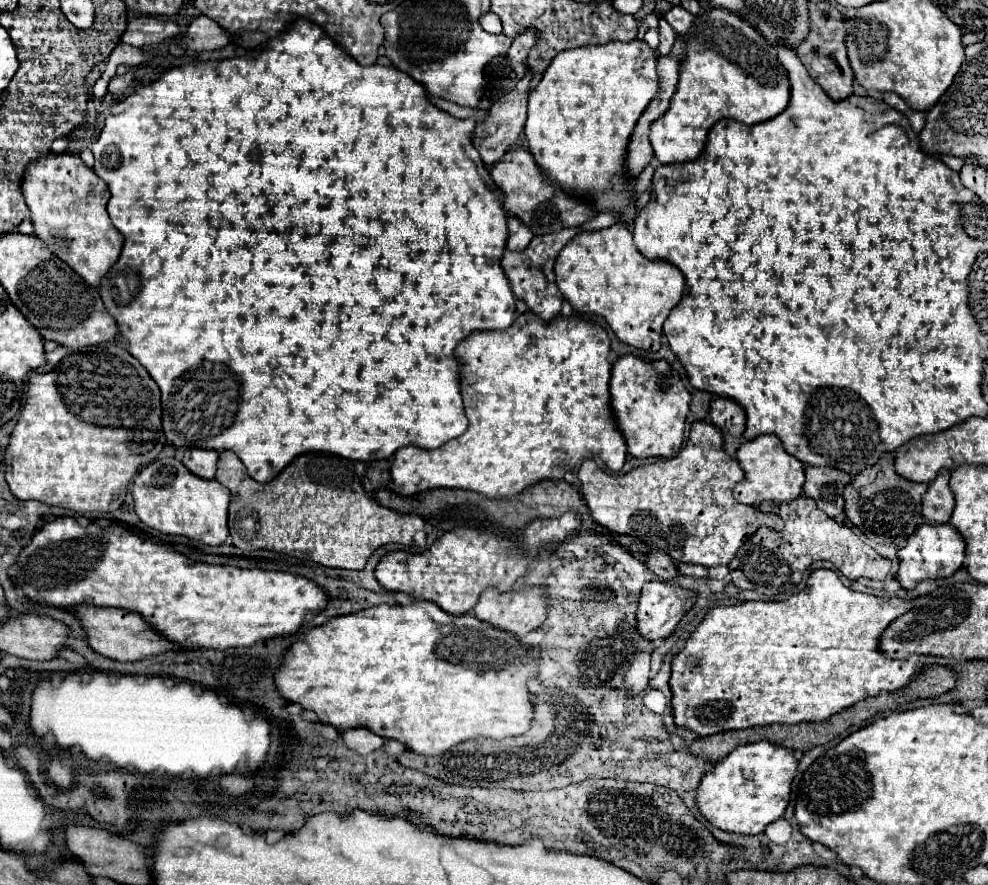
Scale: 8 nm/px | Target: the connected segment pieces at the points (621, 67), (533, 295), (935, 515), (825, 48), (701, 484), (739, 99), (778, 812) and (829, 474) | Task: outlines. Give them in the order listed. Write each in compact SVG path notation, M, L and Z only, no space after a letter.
M632 39L628 43L610 41L604 45L584 45L560 51L544 71L540 85L534 91L530 91L528 97L528 121L524 133L530 151L534 153L534 159L546 173L546 177L556 185L568 189L570 193L588 197L600 211L614 209L616 213L624 213L622 221L632 221L636 213L634 203L630 203L634 183L622 181L624 153L628 137L640 113L646 109L648 101L656 97L658 91L656 65L658 53L644 39Z
M576 227L576 229L562 229L562 231L550 233L550 235L538 235L530 241L530 245L524 251L506 251L502 257L502 267L506 271L506 277L510 281L514 295L518 299L526 301L530 311L534 311L536 315L540 315L544 319L552 319L560 313L562 293L556 287L552 269L554 269L554 261L556 261L560 249L576 235L576 231L582 231L582 229Z
M940 469L936 479L928 485L928 491L924 493L922 515L928 521L934 521L934 523L948 523L950 521L950 515L954 509L954 495L948 487L948 479L950 479L950 471Z
M828 1L824 3L808 3L808 23L810 23L810 33L808 37L796 47L796 53L802 61L802 65L808 69L810 77L834 99L840 101L852 93L852 81L854 81L854 71L848 61L844 37L846 37L846 27L842 21L842 13Z
M698 421L698 425L694 425L688 443L672 459L662 459L650 465L636 467L626 475L610 475L604 469L600 469L594 461L582 463L578 479L582 483L582 495L596 523L604 525L610 531L632 535L646 543L648 547L656 547L668 553L674 561L682 563L704 567L728 565L734 559L738 547L764 523L764 517L756 507L742 505L734 499L732 495L734 485L744 479L744 473L738 461L726 455L722 447L720 429L708 421Z
M676 5L664 15L664 19L672 25L676 37L684 39L684 57L680 61L678 89L670 99L668 113L652 123L650 143L660 163L694 161L704 149L710 127L722 117L732 117L752 125L774 117L778 111L784 111L784 105L788 105L788 75L784 73L784 67L780 65L774 47L768 45L762 33L748 25L740 15L730 9L708 9L702 15L692 15L684 7Z
M758 741L734 749L728 757L712 767L704 775L700 785L698 807L706 819L724 829L742 835L758 835L768 823L780 819L790 803L792 781L798 773L798 759L792 749Z
M806 467L806 483L804 483L804 495L812 497L818 503L818 509L822 509L832 519L844 517L844 499L842 489L852 481L852 475L834 469L834 467Z

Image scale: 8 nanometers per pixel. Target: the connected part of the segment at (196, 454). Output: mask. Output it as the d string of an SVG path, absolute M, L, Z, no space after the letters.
M186 449L182 463L198 477L214 479L216 475L216 463L218 463L218 451L212 449Z

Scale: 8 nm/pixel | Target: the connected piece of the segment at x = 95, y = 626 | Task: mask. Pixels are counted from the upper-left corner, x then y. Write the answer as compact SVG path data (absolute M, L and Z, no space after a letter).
M78 605L74 609L80 623L86 627L90 645L94 647L96 653L104 657L134 663L146 657L156 657L168 651L176 651L176 643L166 639L162 633L158 633L140 613L130 613L114 607L90 607L90 605Z

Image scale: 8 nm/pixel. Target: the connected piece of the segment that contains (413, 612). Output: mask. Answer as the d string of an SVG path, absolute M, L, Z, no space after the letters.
M414 601L410 605L378 605L370 607L358 613L340 615L326 625L310 629L304 637L300 637L292 649L288 649L288 657L284 657L284 665L280 667L280 673L276 673L276 685L284 693L284 699L292 703L300 703L304 709L312 709L318 713L320 721L334 725L336 729L350 729L350 727L368 727L376 735L384 739L398 739L408 745L414 753L442 753L452 749L454 745L460 745L468 739L478 737L492 737L492 739L506 739L514 735L522 735L530 729L534 719L534 703L528 699L528 679L536 679L540 671L540 665L534 659L534 649L524 645L516 635L510 631L504 633L504 629L498 629L486 621L480 621L478 617L466 613L466 615L450 615L442 611L432 601Z

